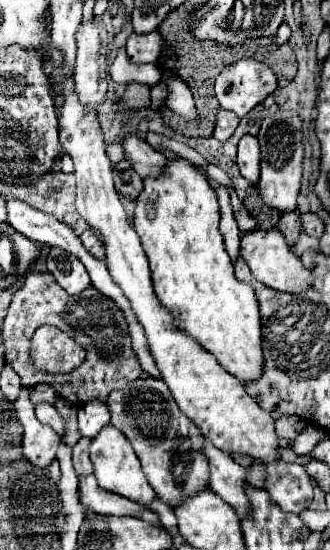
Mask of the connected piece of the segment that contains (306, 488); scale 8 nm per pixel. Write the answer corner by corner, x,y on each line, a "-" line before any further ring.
65,80
65,106
59,114
59,140
63,150
73,158
75,164
75,178
77,178
77,212
89,222
89,226
101,234
103,242
105,242
105,264
109,268
109,274
113,278
113,282
121,288
121,292
125,294
125,298
129,300
139,324
143,326
143,332
147,336
147,344
149,344
149,352
161,372
163,382
169,386
179,410
201,430
201,434
211,440
217,448
221,448
223,452
229,454
251,454
253,458
261,458
267,464
267,484
265,490
271,494
271,500
275,504
281,506
283,512
295,512
299,514
301,510
305,510
311,500
313,500
313,482
309,478
309,474
305,472
305,468
301,464
285,464
285,462
277,462
275,450
277,450
277,434
275,434
275,426
273,426
273,418
245,392
245,386
227,370
223,370
219,366
219,362
213,358
213,354
209,354
205,348
201,348
201,344
193,342
191,336
183,330
179,330
175,326
173,314
167,312
167,308
157,300
157,294
153,290
153,280
151,280
151,270
149,270
149,262
147,256
141,248
139,236
133,228
133,224
127,220
127,214
123,210
123,204
115,192
113,186
113,172
111,172
111,162
105,154
105,142
101,136
101,124
99,118
95,114
87,114
79,100
77,100
77,92
71,84
71,80

